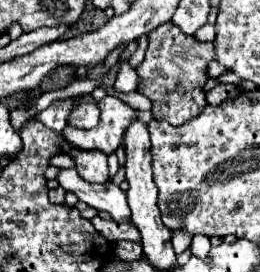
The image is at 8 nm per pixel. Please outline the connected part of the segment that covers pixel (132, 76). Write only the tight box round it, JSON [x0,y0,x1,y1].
[114,60,138,93]

